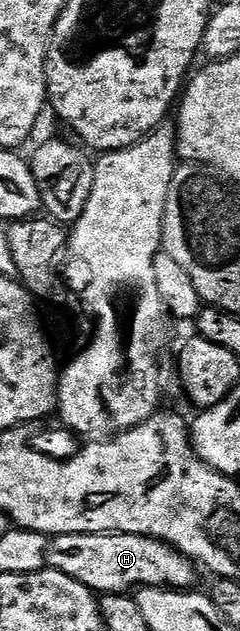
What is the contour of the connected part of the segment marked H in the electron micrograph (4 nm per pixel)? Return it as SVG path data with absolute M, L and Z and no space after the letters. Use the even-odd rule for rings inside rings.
M57 534L49 546L50 569L65 572L73 580L85 584L96 595L126 594L138 591L145 586L155 586L159 590L178 590L187 592L198 580L200 571L196 563L167 542L156 538L146 538L140 534Z

